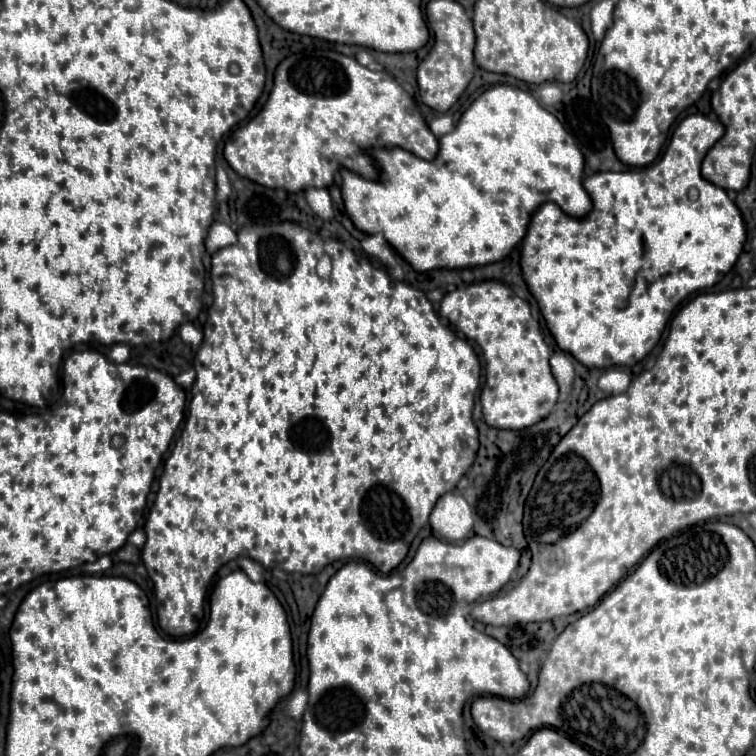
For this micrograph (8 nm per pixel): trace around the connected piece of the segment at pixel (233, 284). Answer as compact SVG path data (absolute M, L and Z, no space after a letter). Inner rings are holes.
M293 223L245 227L239 229L237 235L237 245L217 251L211 259L215 303L209 309L209 319L203 327L205 337L193 363L197 379L191 389L193 399L189 417L171 451L171 459L165 461L159 491L145 523L146 542L141 555L147 573L155 583L159 627L171 637L187 637L199 631L211 579L221 565L237 557L251 557L263 567L279 567L287 573L301 575L315 575L329 563L341 559L361 559L383 575L391 573L407 557L415 535L429 523L429 513L437 499L457 487L479 451L479 433L471 415L475 391L479 389L479 359L465 339L457 337L441 323L423 291L393 281L385 269L373 267L369 259L359 261L343 243L335 239L323 241L317 233ZM323 253L333 261L329 279L321 279L315 273L315 265Z

